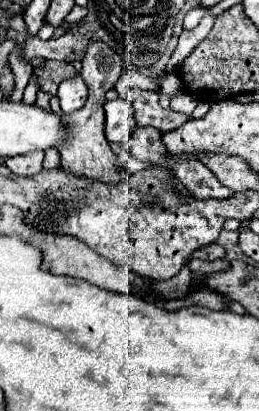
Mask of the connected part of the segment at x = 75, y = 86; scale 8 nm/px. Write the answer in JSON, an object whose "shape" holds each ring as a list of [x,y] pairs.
{"shape":[[[77,75],[73,79],[67,79],[59,85],[57,97],[61,99],[61,109],[63,113],[73,113],[77,109],[81,109],[87,101],[87,85],[85,81]]]}

